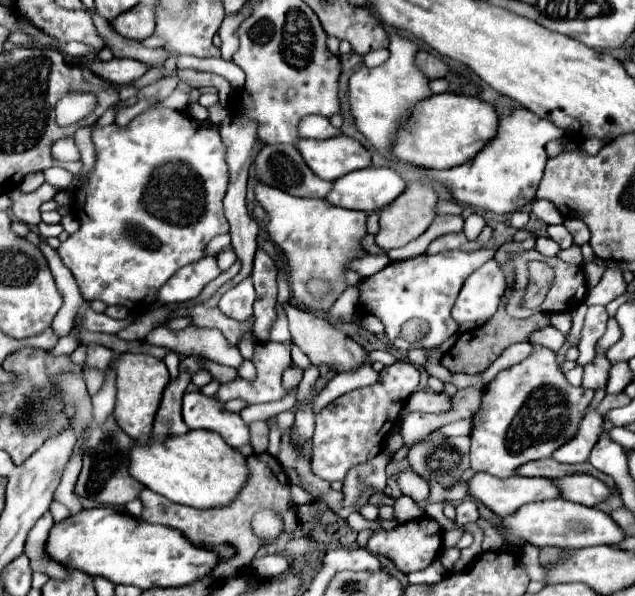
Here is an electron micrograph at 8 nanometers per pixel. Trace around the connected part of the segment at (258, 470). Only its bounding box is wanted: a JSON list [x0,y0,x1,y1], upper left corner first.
[140,454,298,578]

